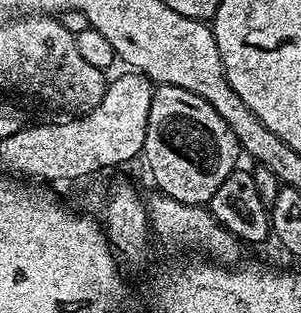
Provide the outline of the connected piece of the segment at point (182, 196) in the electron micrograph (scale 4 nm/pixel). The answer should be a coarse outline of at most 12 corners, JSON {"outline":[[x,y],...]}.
{"outline":[[158,86],[142,156],[154,188],[206,206],[240,164],[229,123]]}

